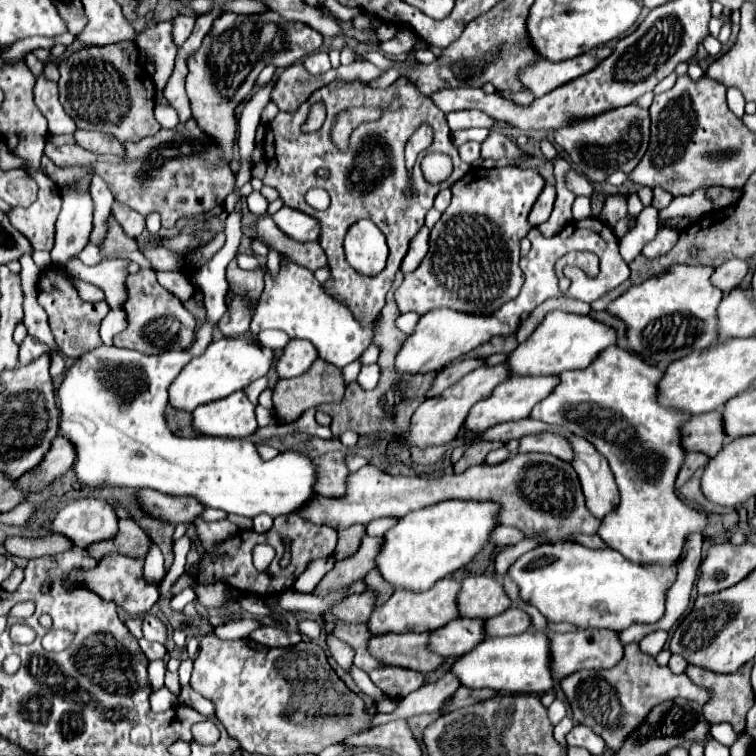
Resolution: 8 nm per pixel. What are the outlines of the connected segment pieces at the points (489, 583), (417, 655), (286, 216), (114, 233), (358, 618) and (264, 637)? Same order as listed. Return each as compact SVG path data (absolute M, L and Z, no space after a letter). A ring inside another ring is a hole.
M478 575L468 577L462 583L462 591L458 595L458 609L462 617L482 617L490 619L492 615L504 613L512 601L506 603L506 593L502 583L498 583L494 577ZM494 609L494 611L488 611Z
M404 633L404 635L384 635L372 639L372 655L386 665L410 667L422 673L436 671L444 665L444 657L428 651L430 633Z
M282 207L272 215L272 219L286 235L290 235L296 241L304 243L304 241L316 241L320 237L320 223L296 209Z
M110 215L108 217L108 231L106 231L102 245L100 245L102 259L110 259L114 253L120 253L120 251L136 251L136 249L138 249L136 239L128 237L124 233L124 229L120 227L120 223Z
M364 591L362 595L352 595L340 605L336 605L332 613L348 623L366 623L368 615L374 609L374 603L376 603L374 591Z
M260 627L250 633L256 643L264 643L266 647L290 647L302 641L300 633L288 633L282 627Z

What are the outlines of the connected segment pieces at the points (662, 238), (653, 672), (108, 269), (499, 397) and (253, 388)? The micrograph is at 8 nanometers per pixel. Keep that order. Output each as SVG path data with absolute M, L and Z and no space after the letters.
M664 227L664 229L658 229L656 237L642 249L642 253L650 259L654 257L660 257L664 253L668 253L678 241L678 231L676 229L670 229L670 227Z
M638 643L626 645L624 659L616 667L602 671L574 671L560 681L560 687L572 707L574 721L592 727L592 731L596 731L612 751L620 749L620 743L624 743L624 739L628 739L636 725L640 725L648 717L648 711L656 707L656 703L662 703L664 699L686 697L690 701L706 705L710 699L708 689L694 685L686 675L674 675L668 667L658 665L652 655L644 655L640 651Z
M72 259L72 265L66 265L66 271L74 277L80 277L86 283L100 287L106 293L106 299L114 301L114 307L124 307L126 299L126 279L128 279L128 259L100 261L94 267L86 267L80 259Z
M542 375L542 377L510 377L508 381L500 383L494 393L484 399L478 401L468 419L466 419L466 429L470 431L486 431L488 427L496 425L496 423L504 423L504 421L518 421L530 415L532 407L536 403L540 403L540 399L546 399L550 395L550 391L556 389L556 383L560 383L558 375Z
M264 377L264 379L256 379L254 383L250 383L244 391L246 391L246 395L248 395L248 399L256 405L258 403L258 397L260 397L260 393L264 391L268 387L268 377Z

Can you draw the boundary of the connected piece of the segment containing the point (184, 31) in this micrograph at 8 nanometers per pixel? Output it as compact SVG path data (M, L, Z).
M178 15L172 19L172 25L174 25L174 41L178 43L178 47L188 39L188 35L192 33L192 25L194 19L186 19L184 15Z

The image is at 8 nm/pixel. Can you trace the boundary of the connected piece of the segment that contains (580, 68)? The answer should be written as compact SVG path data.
M584 53L576 59L566 59L564 63L548 63L548 61L540 61L534 63L530 67L526 67L520 73L520 81L536 95L542 97L548 91L570 83L572 79L578 79L580 75L586 75L588 71L592 71L598 65L596 57L592 53Z

